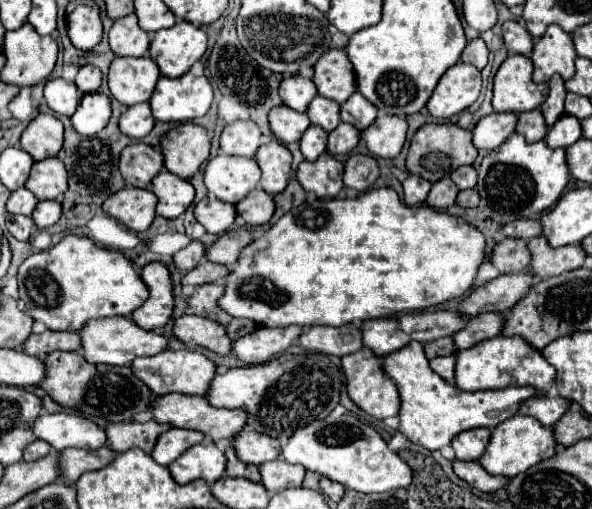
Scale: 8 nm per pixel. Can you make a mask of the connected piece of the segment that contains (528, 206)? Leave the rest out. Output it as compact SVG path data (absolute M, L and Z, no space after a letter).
M511 134L497 150L489 152L479 166L477 192L499 212L513 212L517 218L537 218L551 208L569 182L569 168L563 148L549 148L545 140L529 144L521 134Z

